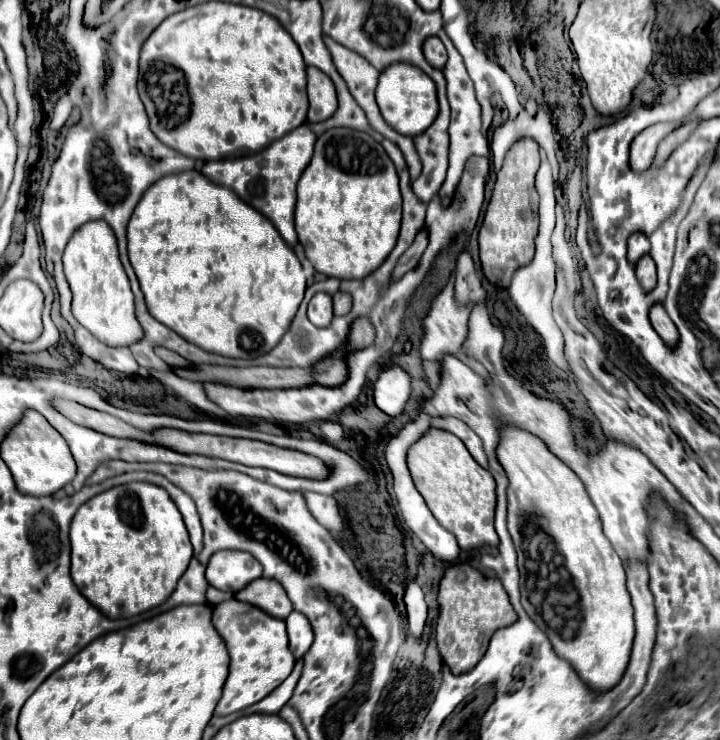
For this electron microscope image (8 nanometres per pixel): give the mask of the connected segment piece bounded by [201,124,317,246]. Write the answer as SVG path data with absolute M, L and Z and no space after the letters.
M303 124L257 154L233 158L233 160L205 162L201 172L209 180L215 180L215 184L223 184L235 190L235 194L243 202L251 204L255 210L259 210L275 224L275 228L279 230L279 234L289 246L295 246L297 232L295 232L293 216L295 216L295 202L297 202L297 182L303 170L307 168L307 164L311 162L311 156L315 152L315 140L317 134L307 124Z

